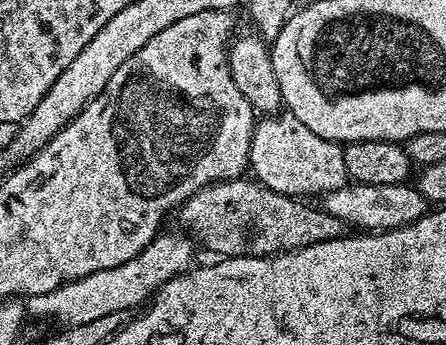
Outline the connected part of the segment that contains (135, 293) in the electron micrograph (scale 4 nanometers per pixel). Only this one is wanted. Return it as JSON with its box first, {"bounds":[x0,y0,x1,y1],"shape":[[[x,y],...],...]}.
{"bounds":[30,233,194,327],"shape":[[[161,233],[150,245],[146,245],[146,249],[142,249],[142,253],[138,253],[138,257],[130,257],[130,261],[122,265],[114,265],[112,269],[90,273],[50,293],[35,296],[33,303],[36,304],[30,307],[31,314],[33,311],[44,319],[56,318],[60,322],[57,324],[73,327],[82,325],[82,321],[95,321],[98,317],[106,317],[106,313],[131,312],[132,307],[139,308],[147,304],[162,284],[181,274],[189,266],[188,258],[192,255],[194,243],[187,234],[179,234]]]}

